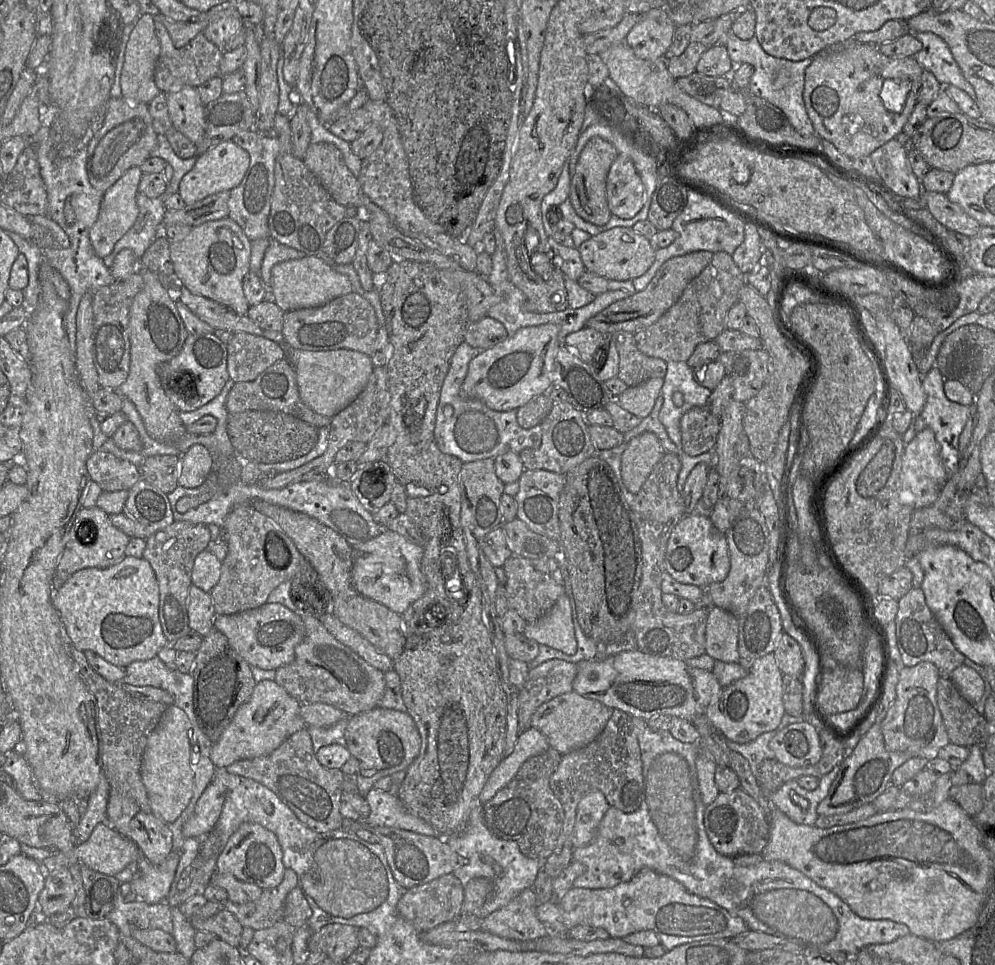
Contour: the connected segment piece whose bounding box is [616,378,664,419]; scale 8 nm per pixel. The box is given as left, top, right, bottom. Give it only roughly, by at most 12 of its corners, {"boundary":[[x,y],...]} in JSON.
{"boundary":[[664,378],[628,386],[616,397],[643,419],[653,410]]}

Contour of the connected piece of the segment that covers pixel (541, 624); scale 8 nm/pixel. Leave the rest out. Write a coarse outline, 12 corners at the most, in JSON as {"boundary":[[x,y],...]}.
{"boundary":[[567,594],[526,623],[522,634],[573,655],[577,640]]}

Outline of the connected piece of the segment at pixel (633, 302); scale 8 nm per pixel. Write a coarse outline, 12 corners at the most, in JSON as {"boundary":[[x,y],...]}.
{"boundary":[[710,251],[668,259],[644,290],[612,303],[586,327],[635,333],[678,301]]}

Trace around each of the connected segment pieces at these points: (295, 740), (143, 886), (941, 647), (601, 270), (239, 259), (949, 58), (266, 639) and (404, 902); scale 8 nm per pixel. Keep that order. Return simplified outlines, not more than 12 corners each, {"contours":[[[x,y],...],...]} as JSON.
{"contours":[[[306,725],[226,770],[269,788],[311,830],[342,828],[344,774]],[[174,850],[158,865],[141,856],[131,881],[138,901],[166,901],[179,860]],[[921,588],[898,600],[896,644],[905,666],[940,677],[964,664]],[[614,227],[579,247],[586,271],[633,280],[655,260],[651,240]],[[227,216],[170,244],[173,280],[238,315],[251,241]],[[932,32],[916,33],[918,57],[945,87],[979,99],[948,44]],[[277,603],[216,615],[213,628],[252,667],[294,660],[298,612]],[[451,873],[404,890],[397,913],[418,932],[461,915]]]}

